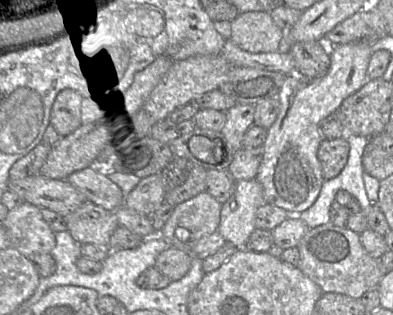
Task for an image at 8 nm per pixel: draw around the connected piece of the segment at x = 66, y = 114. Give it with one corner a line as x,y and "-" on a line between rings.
64,89
55,98
51,109
50,125
61,137
79,128
82,117
83,97
71,89

